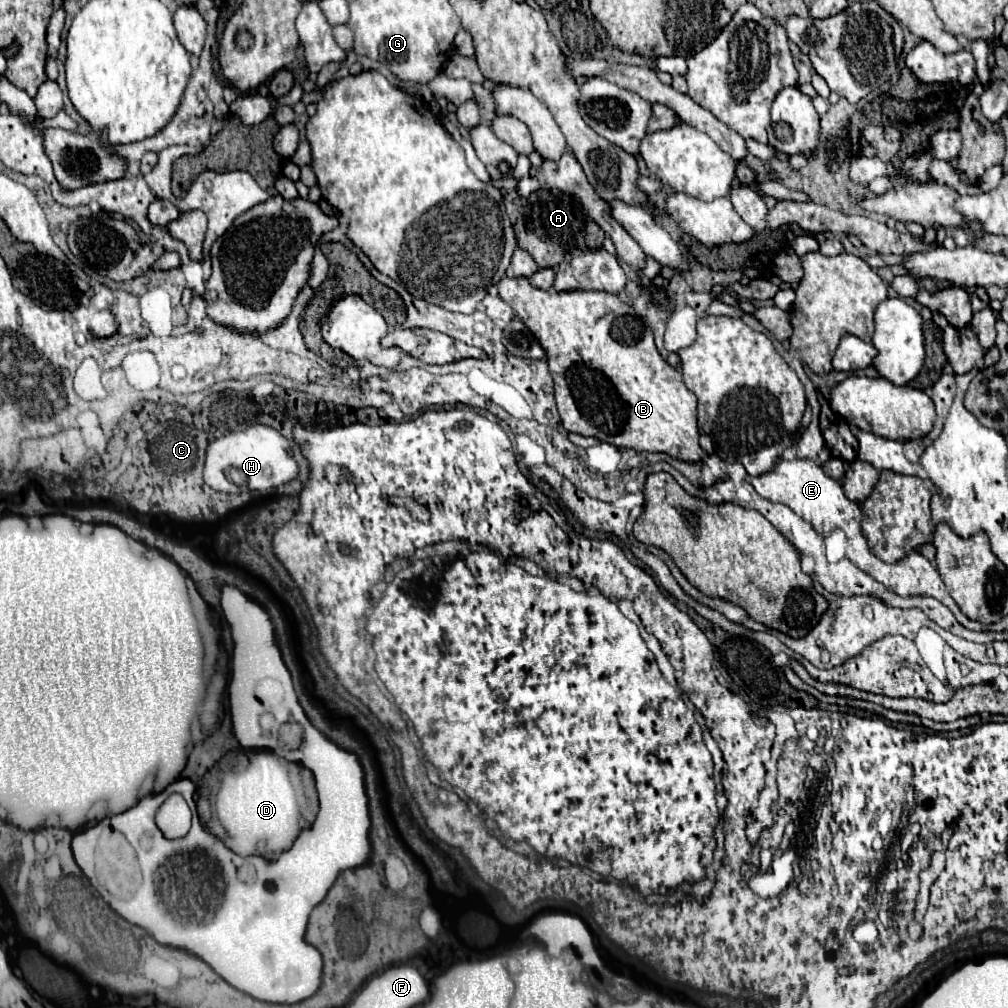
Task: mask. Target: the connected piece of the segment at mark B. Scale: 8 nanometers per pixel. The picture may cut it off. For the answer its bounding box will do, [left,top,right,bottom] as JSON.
[497,278,705,462]

